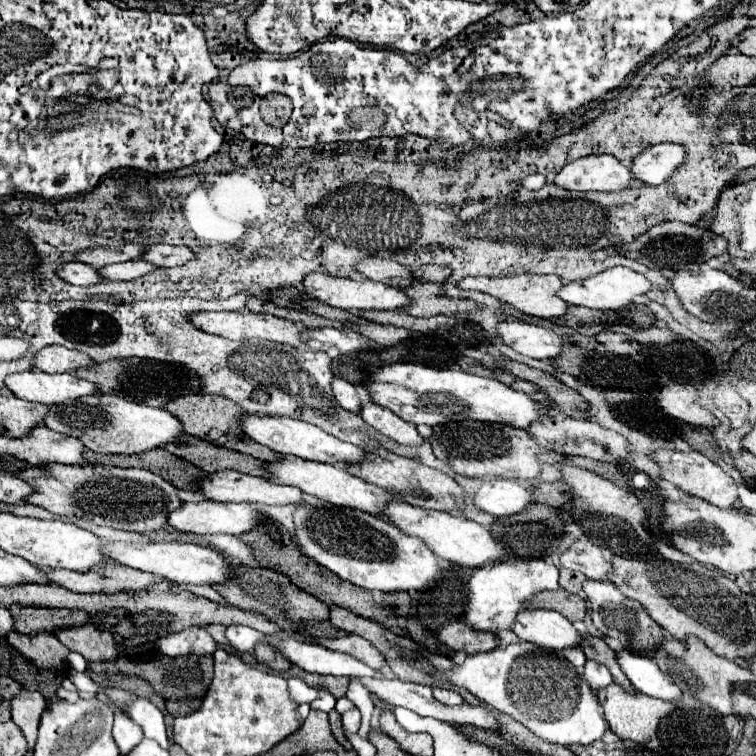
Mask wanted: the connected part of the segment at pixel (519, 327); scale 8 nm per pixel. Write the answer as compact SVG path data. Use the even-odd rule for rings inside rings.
M519 320L513 322L501 322L499 324L499 336L505 344L509 344L519 354L537 358L537 360L555 360L565 350L565 340L553 332L545 330L541 326L525 324Z

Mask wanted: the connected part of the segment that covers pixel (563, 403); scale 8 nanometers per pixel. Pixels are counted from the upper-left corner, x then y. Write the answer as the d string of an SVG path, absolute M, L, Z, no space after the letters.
M499 358L497 366L503 370L507 368L507 372L511 372L513 376L517 376L521 380L529 380L529 382L535 382L537 386L541 386L549 394L549 400L553 400L567 416L571 416L571 418L587 418L589 416L585 398L577 390L559 382L553 374L529 368L525 364L511 362L507 358Z

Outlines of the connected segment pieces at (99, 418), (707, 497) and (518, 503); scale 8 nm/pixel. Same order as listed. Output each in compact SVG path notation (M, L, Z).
M105 394L85 396L59 406L51 406L43 424L55 432L81 438L89 450L101 454L139 454L161 448L167 442L177 442L183 436L183 422L165 408L135 404L123 396Z
M657 450L653 454L653 460L661 466L663 470L663 480L673 482L681 490L689 492L691 496L697 496L709 504L715 504L719 508L735 508L739 494L737 494L737 482L721 470L715 462L711 462L707 456L699 452L677 452L677 450Z
M515 480L483 482L475 494L475 506L493 516L511 516L535 504L535 492Z

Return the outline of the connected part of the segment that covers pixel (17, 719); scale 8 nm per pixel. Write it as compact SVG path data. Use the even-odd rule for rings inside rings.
M21 692L11 702L13 722L23 732L23 736L27 740L27 746L29 746L29 752L35 746L39 718L41 718L41 714L43 714L45 708L47 708L47 702L45 702L45 698L39 692Z

